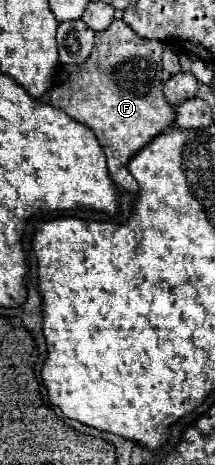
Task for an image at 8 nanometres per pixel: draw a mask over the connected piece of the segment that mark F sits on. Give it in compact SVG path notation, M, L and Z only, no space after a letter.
M112 20L110 28L106 32L96 32L94 50L88 56L86 62L76 66L62 66L56 84L48 92L48 100L54 108L64 110L70 118L78 120L80 124L86 124L94 136L98 138L106 160L108 160L108 172L110 178L122 186L124 190L138 194L138 184L128 172L128 160L144 146L148 144L156 134L160 134L164 128L174 124L174 106L164 98L162 94L162 50L164 42L158 40L146 40L132 32L130 26L126 26L122 20Z

